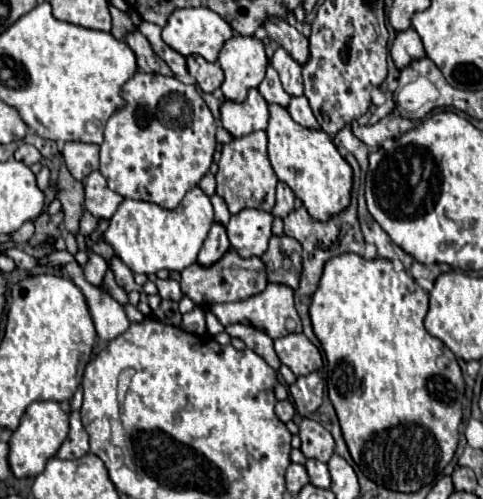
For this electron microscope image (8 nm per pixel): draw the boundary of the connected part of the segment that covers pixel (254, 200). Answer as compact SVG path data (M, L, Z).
M254 131L250 135L232 139L232 143L222 147L222 157L218 161L216 173L216 193L226 201L230 213L238 213L242 209L260 209L272 211L274 209L274 191L278 177L272 171L272 165L266 155L266 133Z

